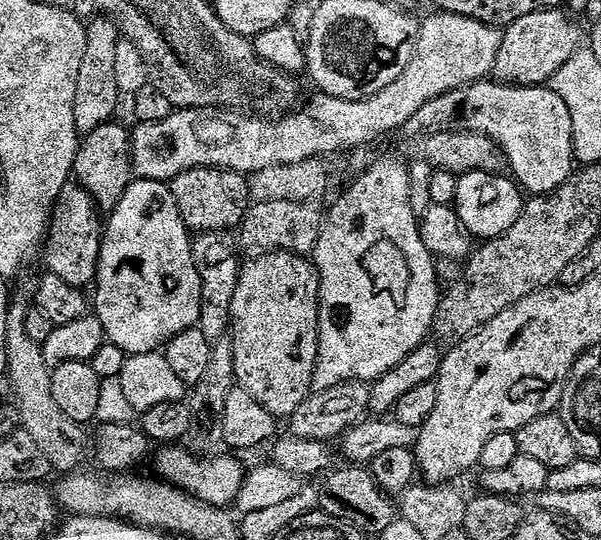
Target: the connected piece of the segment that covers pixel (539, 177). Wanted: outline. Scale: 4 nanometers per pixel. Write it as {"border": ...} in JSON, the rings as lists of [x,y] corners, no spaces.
{"border":[[[495,80],[472,82],[438,96],[438,100],[430,100],[430,104],[406,120],[403,133],[420,140],[429,134],[456,130],[485,134],[494,140],[506,159],[506,166],[513,170],[515,181],[529,195],[554,192],[574,173],[570,108],[547,85],[505,86]]]}

